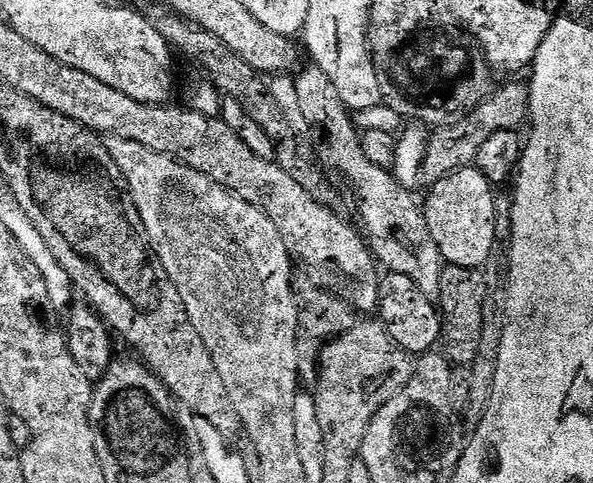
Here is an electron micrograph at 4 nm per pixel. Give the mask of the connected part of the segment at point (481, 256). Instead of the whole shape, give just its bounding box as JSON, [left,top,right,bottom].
[425,167,495,270]

